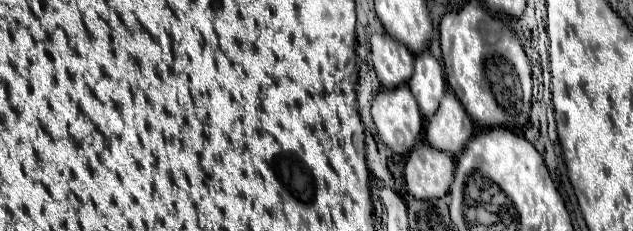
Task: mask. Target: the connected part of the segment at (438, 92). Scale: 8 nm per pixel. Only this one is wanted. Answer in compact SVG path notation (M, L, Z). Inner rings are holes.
M429 51L415 55L415 73L409 79L409 89L419 103L421 115L425 119L435 115L439 101L445 95L445 77L441 65Z

